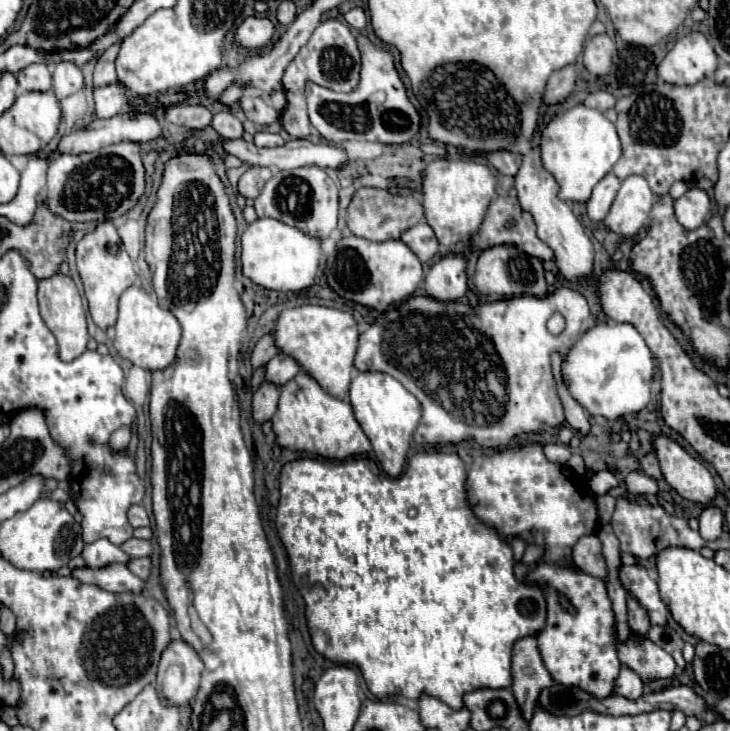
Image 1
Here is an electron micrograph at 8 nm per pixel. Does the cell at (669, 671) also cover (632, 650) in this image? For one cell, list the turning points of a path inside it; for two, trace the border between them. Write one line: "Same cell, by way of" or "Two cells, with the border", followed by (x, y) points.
Same cell, by way of (640, 670)

